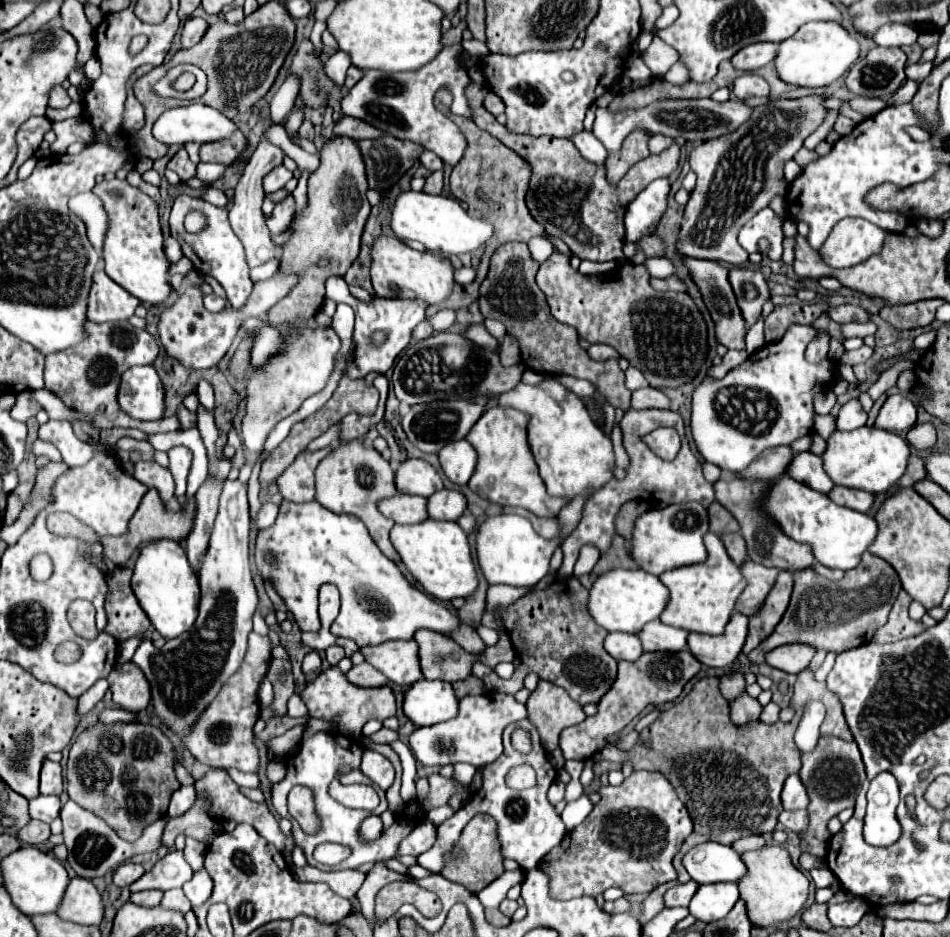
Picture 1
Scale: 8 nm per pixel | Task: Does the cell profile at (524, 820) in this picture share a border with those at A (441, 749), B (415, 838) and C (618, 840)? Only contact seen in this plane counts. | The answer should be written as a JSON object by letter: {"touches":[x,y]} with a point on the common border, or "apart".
{"A":{"touches":[501,740]},"B":{"touches":[431,846]},"C":{"touches":[548,852]}}

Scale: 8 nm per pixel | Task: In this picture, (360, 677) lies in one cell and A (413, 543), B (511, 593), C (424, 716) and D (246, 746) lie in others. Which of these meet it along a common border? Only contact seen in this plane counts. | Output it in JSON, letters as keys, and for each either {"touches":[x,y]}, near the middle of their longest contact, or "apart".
{"A":"apart","B":"apart","C":"apart","D":"apart"}

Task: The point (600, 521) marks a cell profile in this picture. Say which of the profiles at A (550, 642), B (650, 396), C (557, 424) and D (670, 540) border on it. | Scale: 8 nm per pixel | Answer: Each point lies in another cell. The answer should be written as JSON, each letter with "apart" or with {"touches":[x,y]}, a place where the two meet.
{"A":{"touches":[564,576]},"B":{"touches":[649,408]},"C":{"touches":[602,486]},"D":{"touches":[688,501]}}

